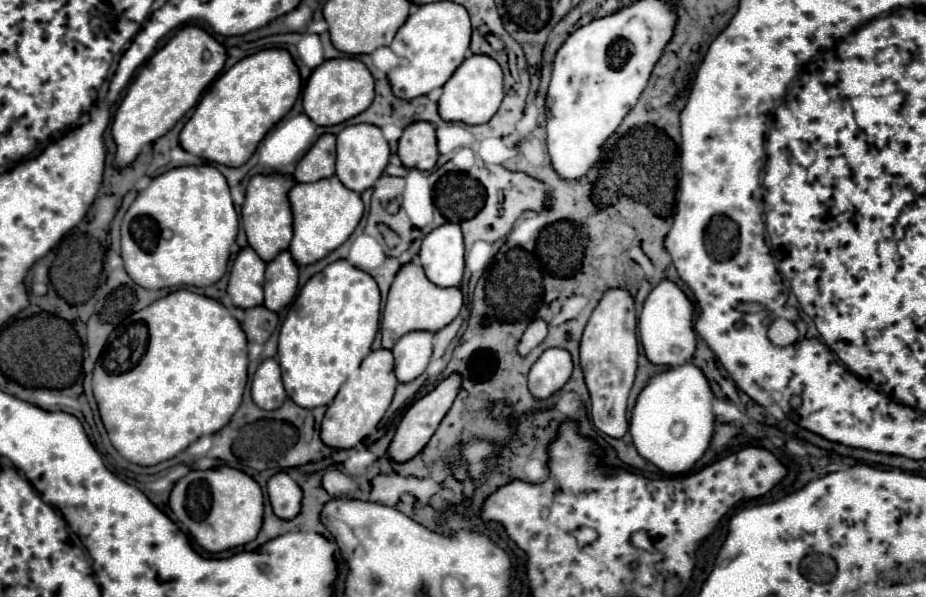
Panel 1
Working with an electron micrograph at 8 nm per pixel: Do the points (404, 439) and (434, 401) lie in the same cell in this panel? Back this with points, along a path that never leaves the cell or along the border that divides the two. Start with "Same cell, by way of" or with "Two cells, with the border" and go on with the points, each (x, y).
Same cell, by way of (413, 427)

